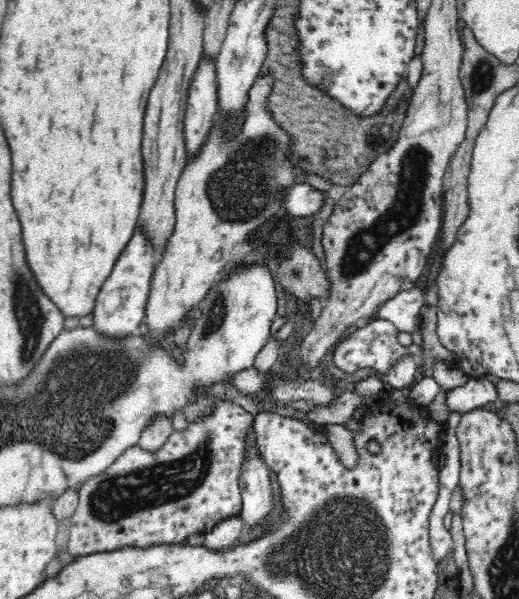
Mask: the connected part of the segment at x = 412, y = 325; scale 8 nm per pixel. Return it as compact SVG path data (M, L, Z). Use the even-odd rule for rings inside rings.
M413 287L400 290L396 297L378 307L374 318L391 321L399 332L408 332L419 329L419 317L425 302L424 291Z

